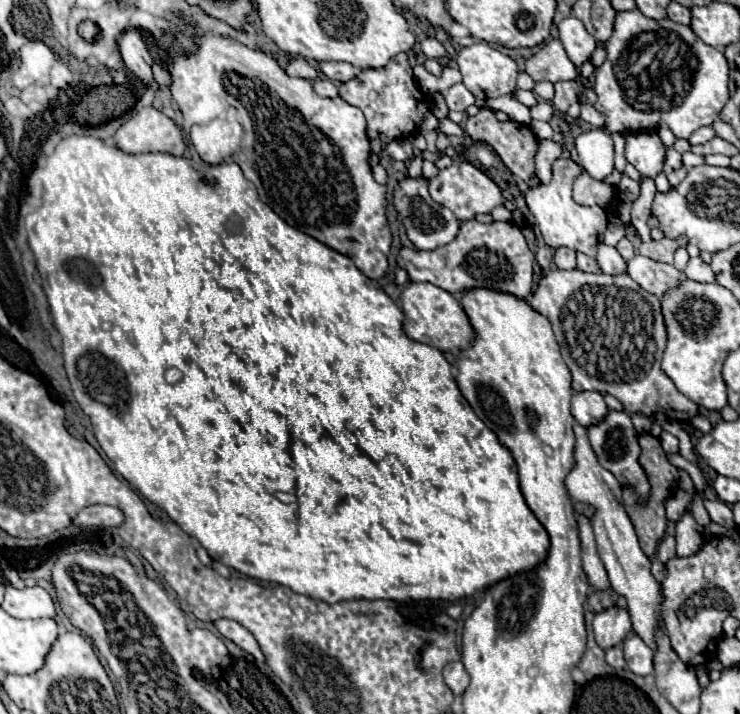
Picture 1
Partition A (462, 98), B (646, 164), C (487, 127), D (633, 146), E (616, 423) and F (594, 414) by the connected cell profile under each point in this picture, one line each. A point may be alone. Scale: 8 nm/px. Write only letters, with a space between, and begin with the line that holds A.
A
B D
C
E
F

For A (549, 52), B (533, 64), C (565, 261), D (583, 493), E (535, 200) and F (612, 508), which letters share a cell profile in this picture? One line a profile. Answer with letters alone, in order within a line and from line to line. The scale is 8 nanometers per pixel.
A B
C
D F
E

